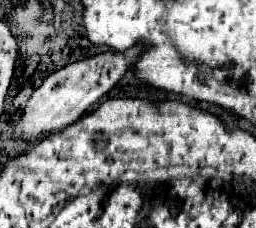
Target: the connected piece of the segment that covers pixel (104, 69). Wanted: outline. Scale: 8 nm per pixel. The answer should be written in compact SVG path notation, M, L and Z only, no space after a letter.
M129 48L127 52L107 50L97 56L71 62L63 66L61 70L53 72L29 98L25 106L25 114L17 126L17 134L33 142L41 134L57 132L65 128L67 124L73 124L75 120L79 120L91 104L95 104L101 96L105 96L127 74L127 70L131 70L131 64L135 62L135 56L139 56L139 52L143 52L143 48Z

